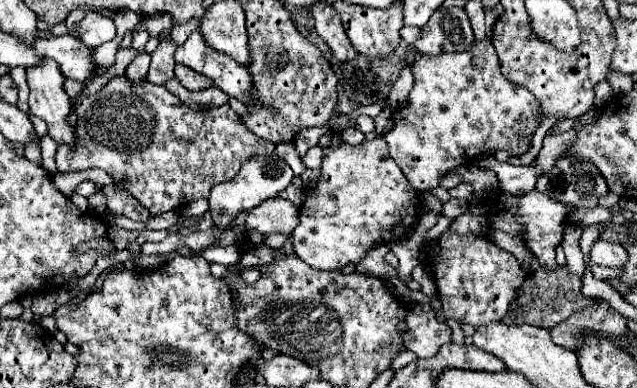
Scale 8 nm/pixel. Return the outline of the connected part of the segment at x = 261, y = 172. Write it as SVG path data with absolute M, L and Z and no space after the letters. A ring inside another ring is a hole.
M277 154L253 156L253 158L245 160L239 174L233 180L213 186L211 196L209 196L209 212L211 212L213 222L221 228L227 228L235 220L235 214L239 214L243 210L251 210L253 206L261 204L267 198L279 196L279 192L291 184L291 178L293 178L293 170Z

